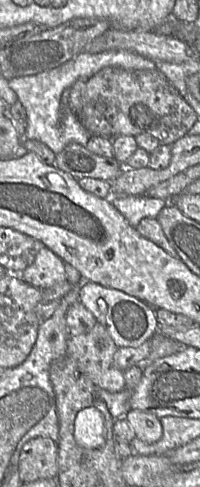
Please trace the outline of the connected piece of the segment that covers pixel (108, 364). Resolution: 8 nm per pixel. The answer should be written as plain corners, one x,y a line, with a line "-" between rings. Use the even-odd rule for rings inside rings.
99,322
86,334
71,334
66,349
79,370
99,389
115,393
126,388
124,371
117,368
114,362
118,347

